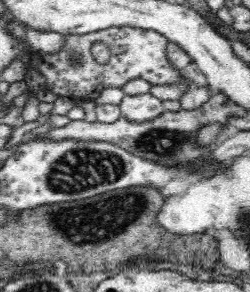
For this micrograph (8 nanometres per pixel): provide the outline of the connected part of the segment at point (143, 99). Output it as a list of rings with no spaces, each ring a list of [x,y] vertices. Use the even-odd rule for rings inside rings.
[[[149,93],[125,94],[119,104],[122,116],[133,124],[146,124],[160,118],[166,111],[163,101]]]

